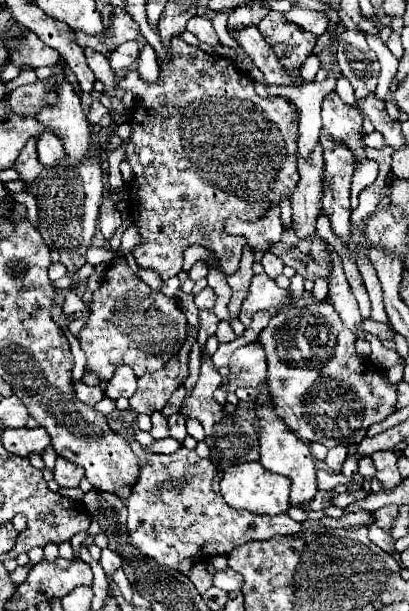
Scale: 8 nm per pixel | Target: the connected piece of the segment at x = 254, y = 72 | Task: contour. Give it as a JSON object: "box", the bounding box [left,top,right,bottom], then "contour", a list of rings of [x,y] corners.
{"box":[242,60,340,159],"contour":[[[242,60],[242,66],[250,72],[249,76],[255,81],[262,83],[268,93],[278,93],[282,97],[292,99],[292,103],[300,109],[300,123],[298,123],[298,159],[308,159],[312,155],[314,145],[318,143],[320,129],[322,129],[322,117],[320,107],[324,97],[334,91],[336,77],[340,75],[338,67],[334,67],[326,81],[318,83],[304,83],[300,87],[270,85],[265,81],[262,72],[250,61]]]}

